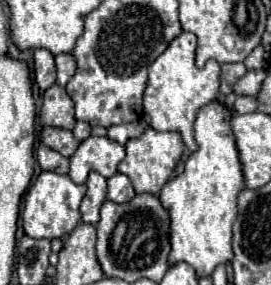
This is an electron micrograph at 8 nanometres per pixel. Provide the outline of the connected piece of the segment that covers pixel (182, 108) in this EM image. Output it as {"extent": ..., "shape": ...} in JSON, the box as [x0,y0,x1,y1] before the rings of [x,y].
{"extent":[144,32,220,152],"shape":[[[180,32],[168,48],[150,64],[148,68],[148,84],[144,90],[144,120],[154,130],[178,130],[184,138],[184,144],[190,152],[198,148],[194,140],[194,118],[206,102],[212,102],[220,96],[220,64],[216,60],[208,60],[204,68],[196,68],[194,64],[196,38],[192,32]]]}

